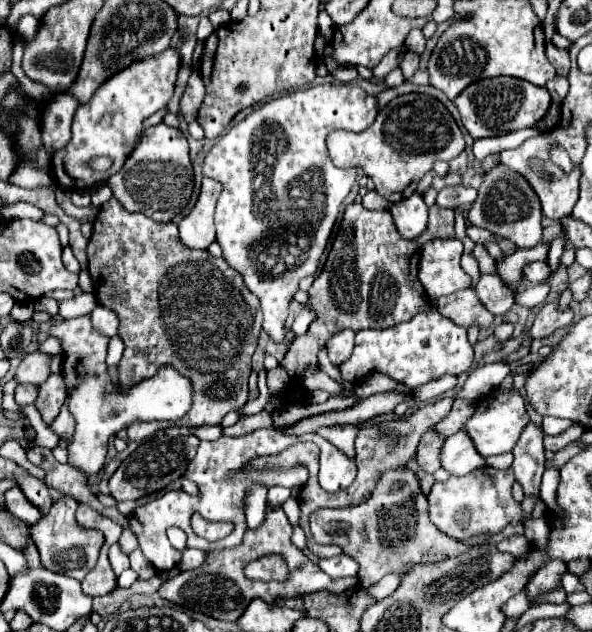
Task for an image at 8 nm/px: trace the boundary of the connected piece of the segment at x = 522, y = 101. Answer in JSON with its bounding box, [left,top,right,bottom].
[453,76,551,138]

